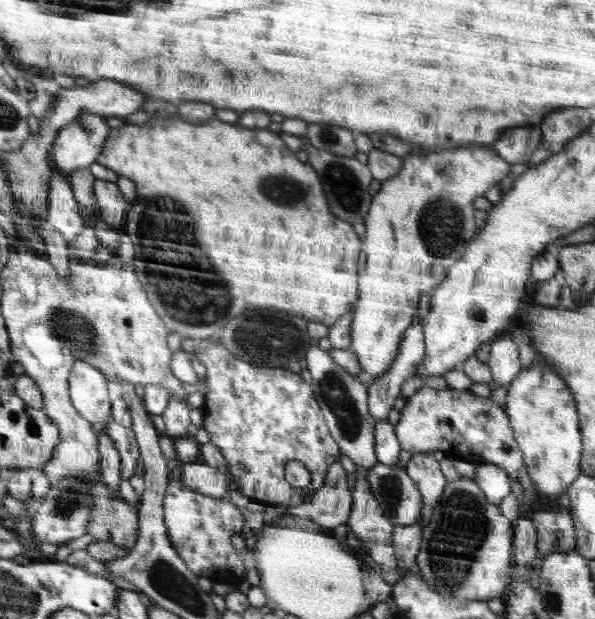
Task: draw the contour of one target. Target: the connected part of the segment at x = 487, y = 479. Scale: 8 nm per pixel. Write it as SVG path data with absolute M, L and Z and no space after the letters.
M494 464L478 465L473 479L482 489L490 504L499 505L511 493L508 474Z

